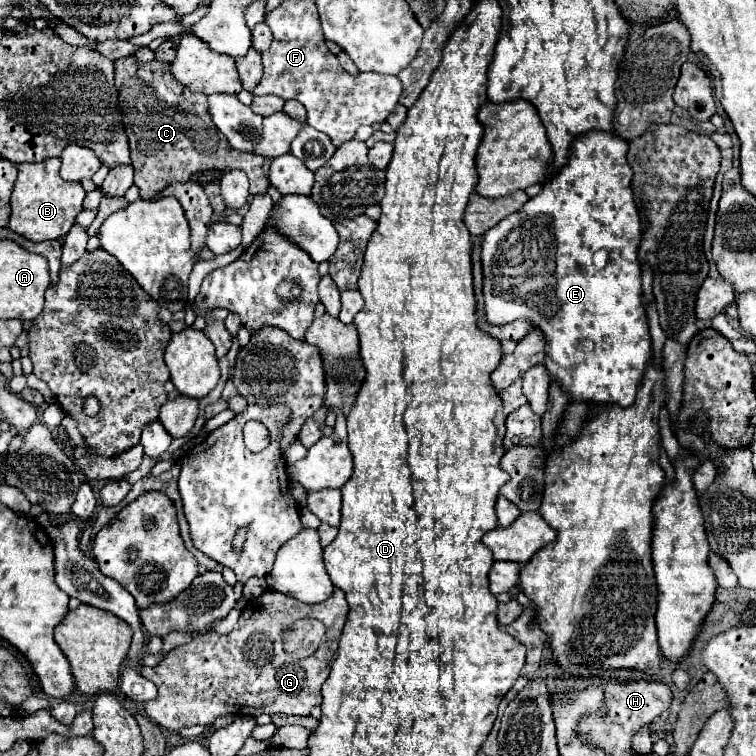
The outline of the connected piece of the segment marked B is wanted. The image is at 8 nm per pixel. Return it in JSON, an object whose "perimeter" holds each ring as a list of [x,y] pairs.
{"perimeter":[[[46,159],[42,163],[18,163],[18,179],[16,179],[16,185],[14,185],[14,191],[12,191],[12,197],[10,197],[10,209],[12,209],[12,215],[10,215],[10,229],[30,241],[46,241],[46,239],[60,239],[64,237],[70,227],[74,225],[76,221],[76,215],[82,211],[82,201],[84,201],[84,187],[80,183],[70,183],[70,181],[64,181],[58,171],[60,171],[60,159]]]}

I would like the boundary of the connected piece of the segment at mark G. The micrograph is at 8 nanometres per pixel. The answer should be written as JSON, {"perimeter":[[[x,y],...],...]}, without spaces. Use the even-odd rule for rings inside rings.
{"perimeter":[[[268,589],[260,597],[256,597],[240,613],[240,619],[238,619],[238,623],[230,635],[202,633],[194,641],[172,649],[162,659],[160,665],[144,667],[144,671],[142,671],[144,677],[150,679],[158,687],[158,697],[144,705],[144,713],[170,733],[178,733],[180,729],[194,727],[194,725],[212,727],[212,723],[218,717],[224,717],[228,713],[232,713],[232,715],[254,715],[254,717],[262,715],[262,713],[268,713],[268,715],[274,715],[274,713],[310,715],[310,709],[314,705],[322,703],[320,687],[330,673],[332,657],[336,653],[336,641],[340,639],[342,627],[346,623],[346,615],[348,615],[348,603],[346,603],[342,589],[334,589],[334,593],[324,603],[318,603],[318,605],[306,605],[302,601],[296,601],[294,597],[288,597],[284,593]],[[310,617],[324,623],[328,643],[326,643],[326,647],[322,647],[320,653],[314,653],[306,659],[292,659],[282,647],[284,631],[288,631],[298,619],[310,619]]]}

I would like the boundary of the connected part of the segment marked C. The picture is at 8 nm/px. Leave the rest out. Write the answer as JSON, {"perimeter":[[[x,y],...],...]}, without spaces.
{"perimeter":[[[122,57],[114,61],[114,71],[124,127],[132,151],[132,165],[136,169],[134,183],[138,185],[142,199],[152,199],[172,183],[186,183],[192,175],[212,169],[242,169],[250,179],[250,193],[266,193],[268,179],[262,173],[262,155],[232,151],[212,121],[208,95],[194,93],[180,85],[170,73],[170,63],[158,59],[140,63],[136,57]]]}

